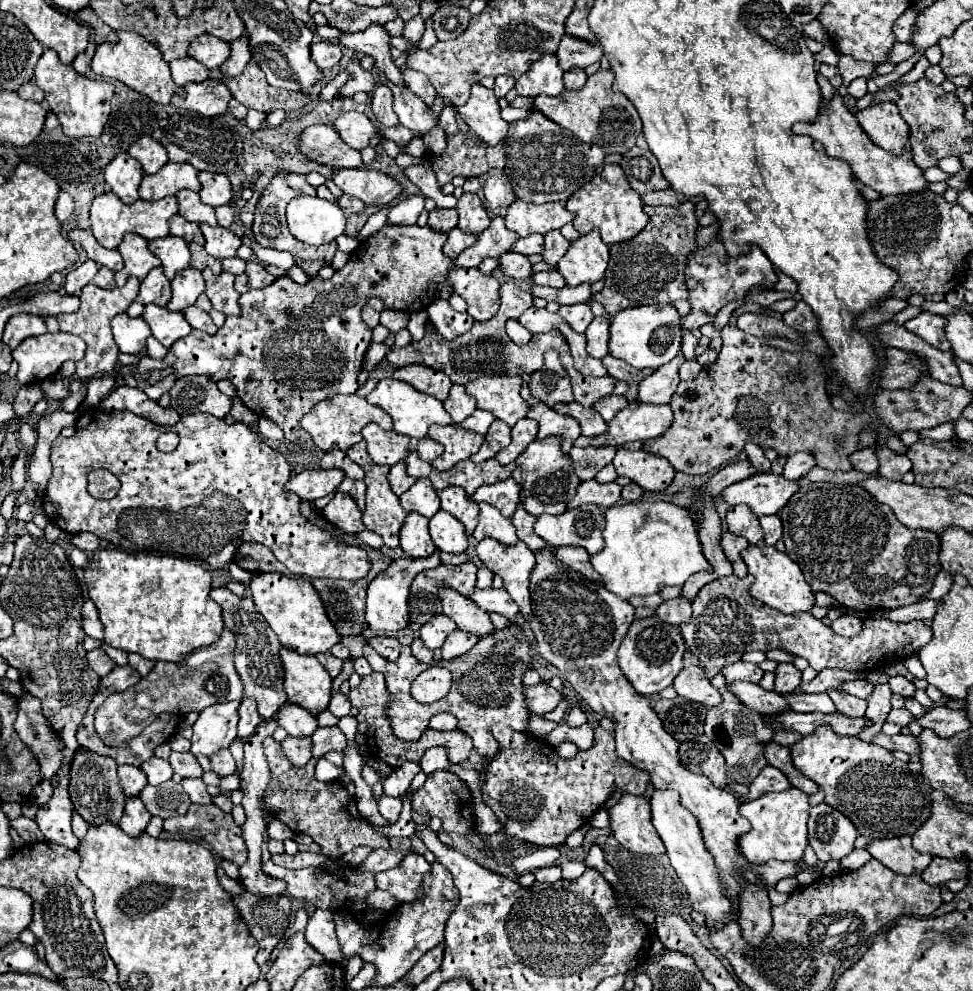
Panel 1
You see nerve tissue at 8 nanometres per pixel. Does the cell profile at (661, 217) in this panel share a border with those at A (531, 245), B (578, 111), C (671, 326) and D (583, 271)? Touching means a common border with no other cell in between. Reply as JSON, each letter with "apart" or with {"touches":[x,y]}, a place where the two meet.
{"A":"apart","B":"apart","C":{"touches":[642,305]},"D":{"touches":[608,261]}}

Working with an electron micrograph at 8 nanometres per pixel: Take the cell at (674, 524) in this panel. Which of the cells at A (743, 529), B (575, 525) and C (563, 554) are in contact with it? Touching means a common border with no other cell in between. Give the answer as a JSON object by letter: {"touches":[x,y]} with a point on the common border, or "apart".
{"A":"apart","B":{"touches":[601,533]},"C":{"touches":[594,570]}}

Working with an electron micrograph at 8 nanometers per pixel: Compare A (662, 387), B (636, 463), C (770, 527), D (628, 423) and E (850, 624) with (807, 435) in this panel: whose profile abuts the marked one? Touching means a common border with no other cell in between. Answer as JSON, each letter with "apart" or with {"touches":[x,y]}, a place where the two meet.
{"A":{"touches":[674,392]},"B":{"touches":[660,457]},"C":"apart","D":{"touches":[667,429]},"E":"apart"}

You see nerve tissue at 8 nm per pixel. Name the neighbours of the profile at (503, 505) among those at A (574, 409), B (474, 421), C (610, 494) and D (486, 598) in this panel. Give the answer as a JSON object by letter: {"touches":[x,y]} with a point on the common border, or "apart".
{"A":"apart","B":"apart","C":"apart","D":"apart"}

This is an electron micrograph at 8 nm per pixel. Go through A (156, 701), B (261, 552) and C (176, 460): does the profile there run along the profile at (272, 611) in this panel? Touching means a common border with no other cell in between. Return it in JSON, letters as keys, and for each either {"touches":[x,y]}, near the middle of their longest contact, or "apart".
{"A":"apart","B":{"touches":[273,571]},"C":{"touches":[299,576]}}

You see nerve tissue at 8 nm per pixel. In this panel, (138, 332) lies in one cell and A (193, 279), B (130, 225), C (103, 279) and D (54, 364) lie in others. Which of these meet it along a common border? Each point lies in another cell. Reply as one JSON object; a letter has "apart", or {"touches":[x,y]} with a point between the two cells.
{"A":"apart","B":"apart","C":"apart","D":"apart"}

